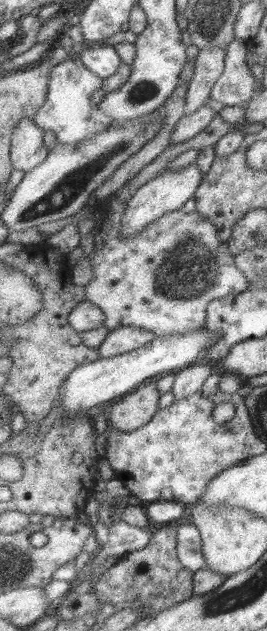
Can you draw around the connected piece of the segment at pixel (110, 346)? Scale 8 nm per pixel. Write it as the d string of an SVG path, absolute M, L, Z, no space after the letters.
M131 326L122 327L111 331L98 350L101 358L114 358L119 356L119 354L127 354L132 350L137 350L155 338L151 331Z

